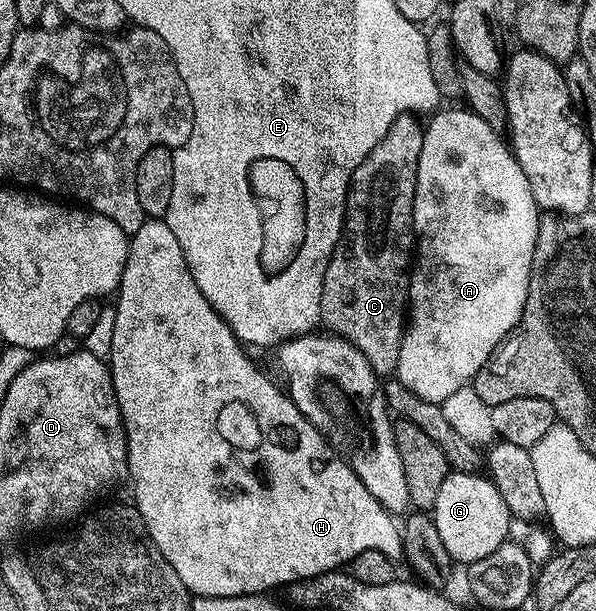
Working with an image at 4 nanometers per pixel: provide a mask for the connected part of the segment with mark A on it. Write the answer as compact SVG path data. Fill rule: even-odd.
M444 108L427 119L431 120L424 124L422 133L414 191L416 259L410 272L408 323L396 369L397 380L412 394L440 405L448 394L456 394L473 381L522 317L540 219L528 178L524 178L507 141L469 108Z

